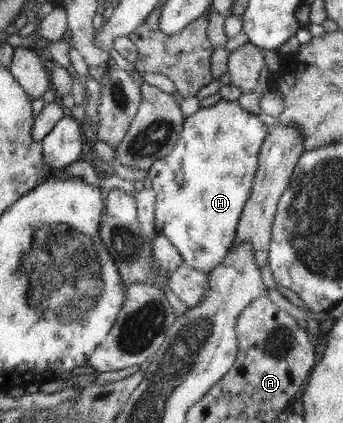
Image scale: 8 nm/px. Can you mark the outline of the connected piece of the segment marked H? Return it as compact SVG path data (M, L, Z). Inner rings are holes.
M219 100L212 106L202 106L185 118L180 137L174 149L155 161L147 175L155 193L156 231L166 236L182 256L184 264L210 273L224 261L237 234L242 210L250 197L264 138L272 126L266 126L257 114L242 109L237 101Z

